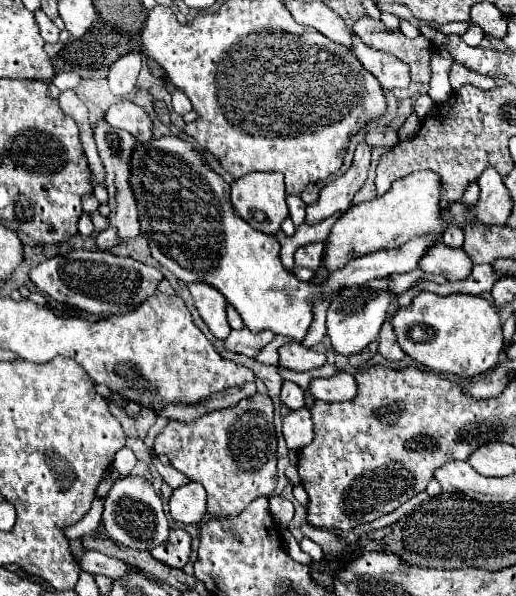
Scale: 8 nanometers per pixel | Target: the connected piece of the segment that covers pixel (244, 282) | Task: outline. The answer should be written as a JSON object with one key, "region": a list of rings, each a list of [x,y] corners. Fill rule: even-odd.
{"region":[[[179,137],[153,139],[133,151],[131,187],[137,197],[141,235],[151,245],[151,255],[161,267],[175,273],[185,283],[209,283],[223,293],[241,315],[249,331],[271,329],[277,335],[303,341],[313,319],[313,303],[329,293],[367,283],[369,279],[389,277],[417,269],[427,249],[441,241],[443,231],[411,239],[399,249],[377,251],[353,259],[347,267],[331,273],[325,285],[309,285],[287,271],[279,259],[275,235],[259,233],[249,227],[233,209],[229,185],[205,163],[205,159]]]}

